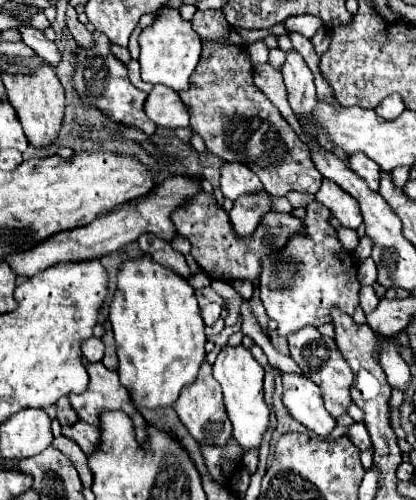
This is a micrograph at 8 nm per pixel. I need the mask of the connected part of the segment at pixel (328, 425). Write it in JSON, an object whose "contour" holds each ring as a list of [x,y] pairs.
{"contour":[[[281,373],[281,379],[283,405],[289,409],[291,417],[321,437],[329,435],[335,427],[335,419],[323,407],[319,385],[299,373]]]}

